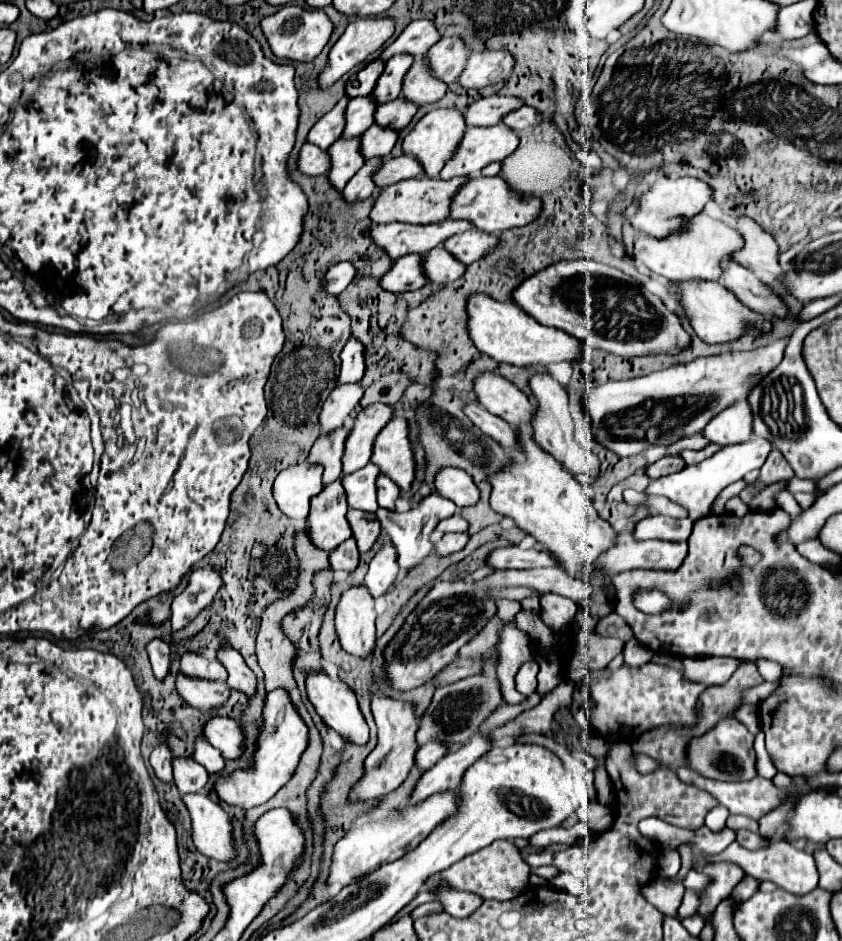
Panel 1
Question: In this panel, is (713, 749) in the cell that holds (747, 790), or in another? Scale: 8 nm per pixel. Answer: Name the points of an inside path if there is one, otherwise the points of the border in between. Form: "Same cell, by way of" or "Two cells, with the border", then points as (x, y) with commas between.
Two cells, with the border (685, 766), (695, 772), (695, 774), (702, 775), (703, 778), (716, 781), (742, 782), (750, 781), (750, 779), (754, 779), (757, 776)

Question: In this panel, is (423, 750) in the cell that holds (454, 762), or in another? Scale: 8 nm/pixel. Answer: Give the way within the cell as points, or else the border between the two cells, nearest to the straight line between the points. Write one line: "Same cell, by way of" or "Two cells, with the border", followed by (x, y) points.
Two cells, with the border (421, 772), (434, 767), (444, 755), (447, 755), (449, 750)

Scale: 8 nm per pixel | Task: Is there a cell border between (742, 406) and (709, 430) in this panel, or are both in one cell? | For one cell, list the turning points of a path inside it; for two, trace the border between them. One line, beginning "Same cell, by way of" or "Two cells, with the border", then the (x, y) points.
Same cell, by way of (727, 417)

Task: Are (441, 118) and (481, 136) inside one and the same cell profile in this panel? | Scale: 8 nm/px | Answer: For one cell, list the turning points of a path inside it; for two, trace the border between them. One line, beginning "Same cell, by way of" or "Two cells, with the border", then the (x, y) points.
Two cells, with the border (439, 178), (439, 172), (443, 169), (443, 164), (446, 164), (446, 161), (454, 155), (455, 148), (458, 148), (459, 140), (462, 140), (467, 126)

